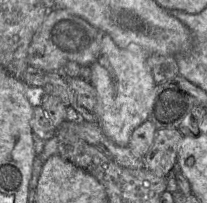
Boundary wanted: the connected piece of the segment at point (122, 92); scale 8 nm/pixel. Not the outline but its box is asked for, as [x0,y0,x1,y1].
[90,34,156,147]

